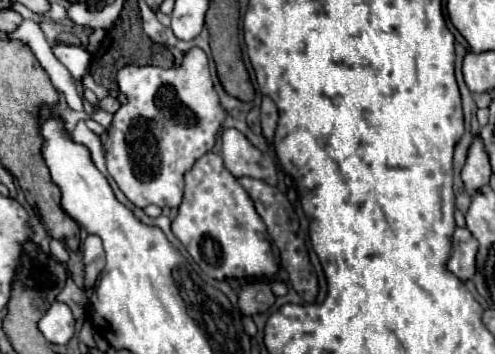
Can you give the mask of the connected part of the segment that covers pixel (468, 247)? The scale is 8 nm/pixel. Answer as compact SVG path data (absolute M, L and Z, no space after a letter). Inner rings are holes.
M468 229L454 231L454 253L448 261L448 269L460 277L462 281L474 277L474 259L478 251L478 241L472 237Z

